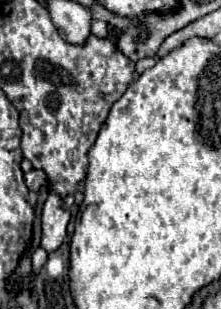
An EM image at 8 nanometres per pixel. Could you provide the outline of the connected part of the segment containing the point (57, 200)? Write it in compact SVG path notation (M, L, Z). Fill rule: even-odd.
M49 190L49 196L43 206L43 216L41 216L41 226L43 226L41 248L45 248L47 252L55 252L67 236L69 220L71 220L71 214L63 206L63 198L57 192Z

